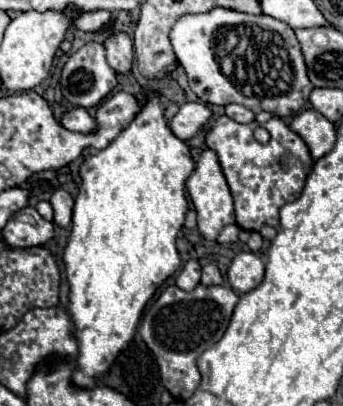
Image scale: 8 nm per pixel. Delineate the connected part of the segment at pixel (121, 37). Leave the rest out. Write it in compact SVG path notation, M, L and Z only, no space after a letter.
M113 32L105 40L105 50L107 50L107 62L113 70L127 74L131 70L133 62L133 42L127 32Z

